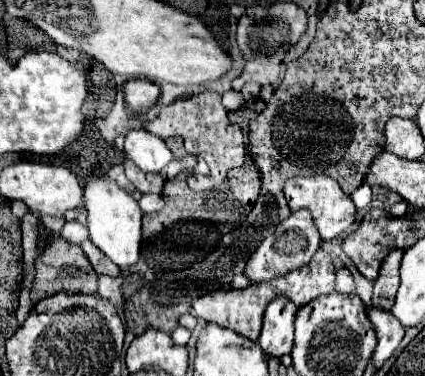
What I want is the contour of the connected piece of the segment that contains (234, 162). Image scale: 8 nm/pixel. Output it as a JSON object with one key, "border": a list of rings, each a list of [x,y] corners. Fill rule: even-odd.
{"border":[[[205,91],[205,93],[199,93],[199,95],[191,95],[187,99],[177,99],[171,105],[163,107],[155,121],[145,123],[145,129],[165,137],[163,135],[163,125],[165,123],[173,123],[173,135],[181,135],[185,139],[185,151],[187,153],[189,153],[189,149],[203,149],[203,155],[195,155],[195,157],[205,159],[205,163],[209,167],[209,177],[189,175],[187,183],[193,191],[207,191],[207,189],[219,187],[225,181],[225,177],[231,169],[243,167],[245,151],[247,151],[245,149],[245,139],[243,139],[243,133],[241,133],[239,125],[229,123],[227,111],[221,105],[221,95],[217,95],[213,91]]]}

